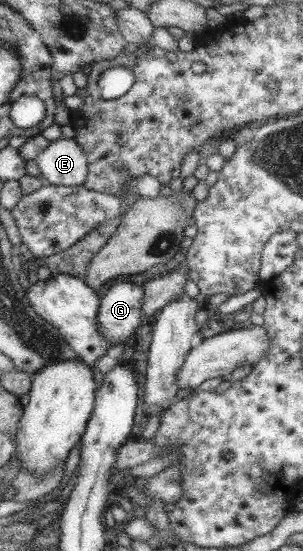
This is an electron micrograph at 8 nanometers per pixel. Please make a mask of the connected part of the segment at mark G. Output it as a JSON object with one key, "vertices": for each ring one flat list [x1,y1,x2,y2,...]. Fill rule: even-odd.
{"vertices":[[121,282,106,290,99,300,95,326,97,332,111,344,123,345,141,322,142,287]]}

